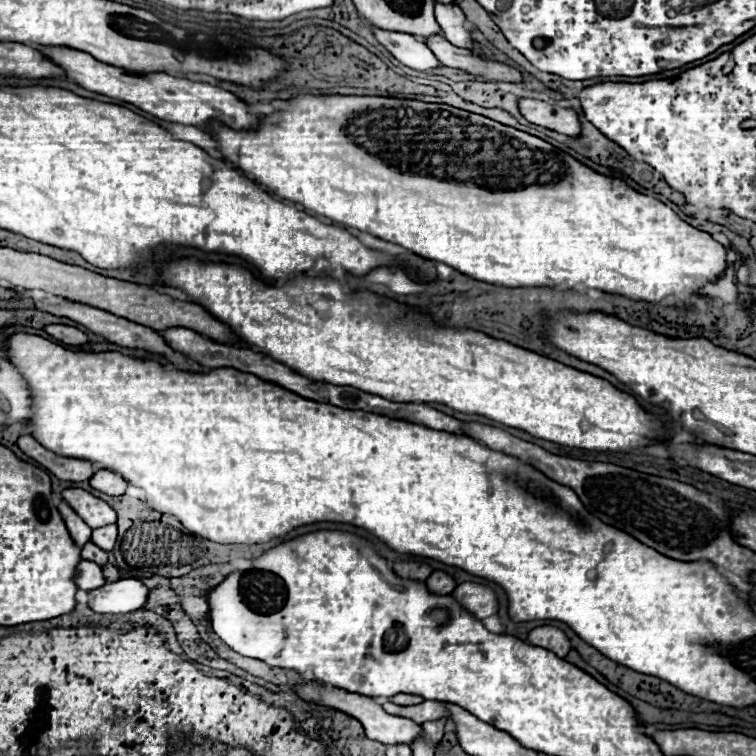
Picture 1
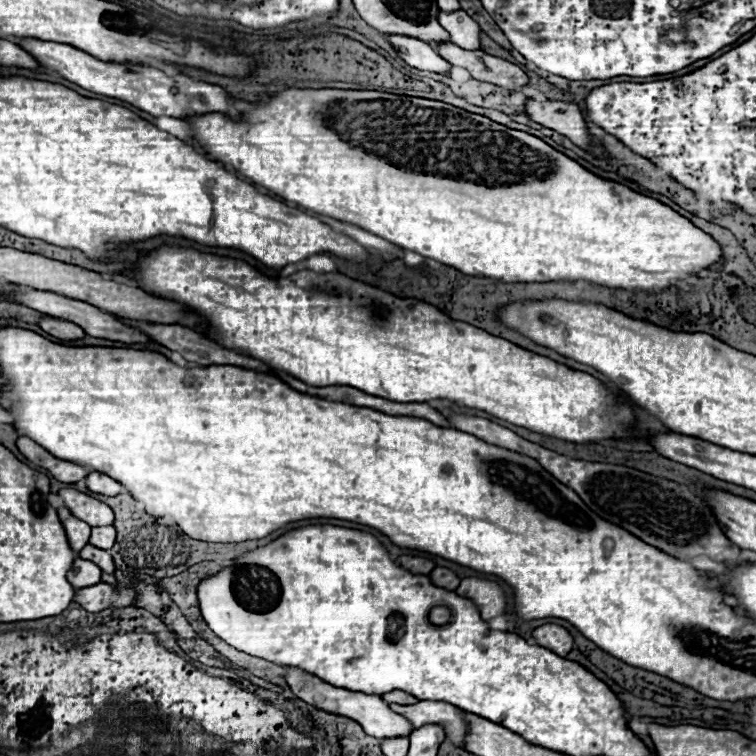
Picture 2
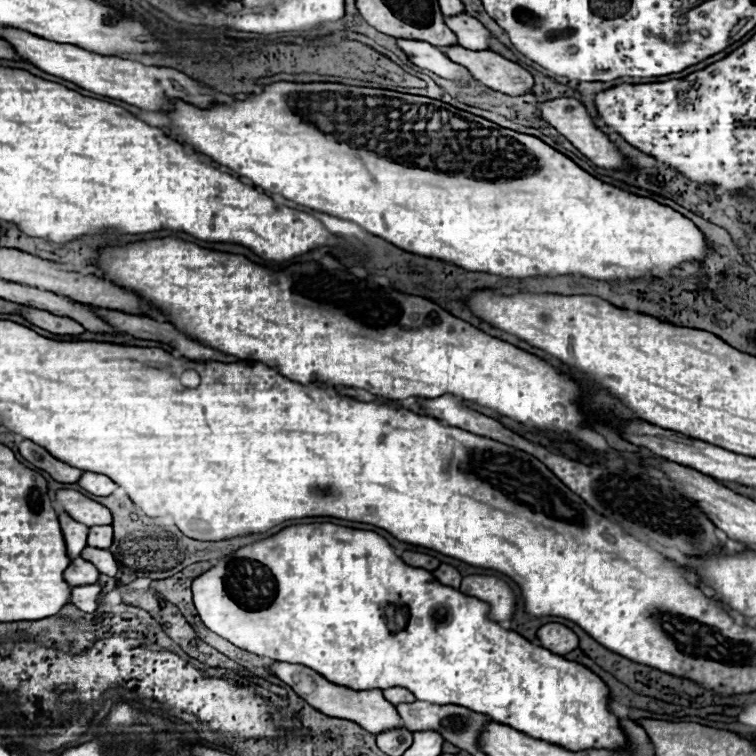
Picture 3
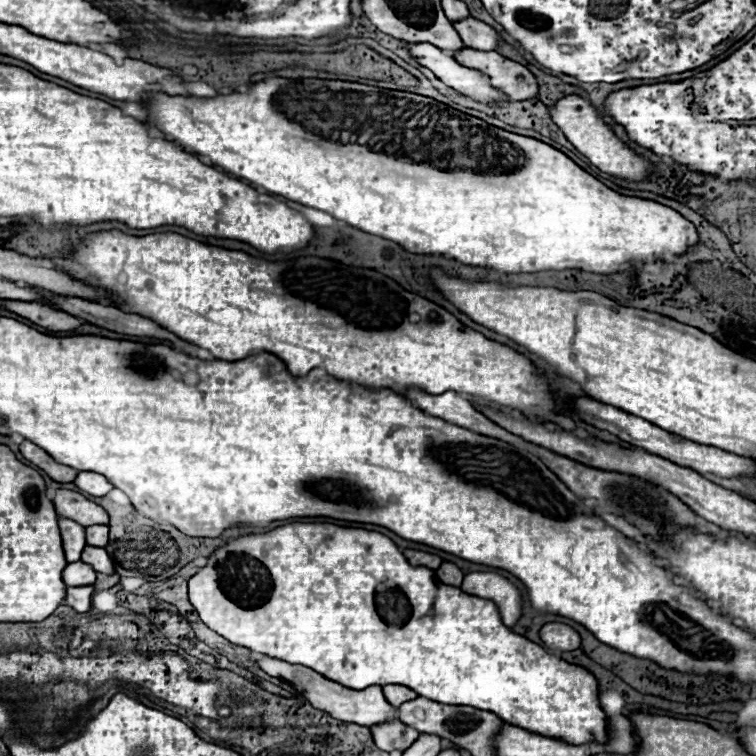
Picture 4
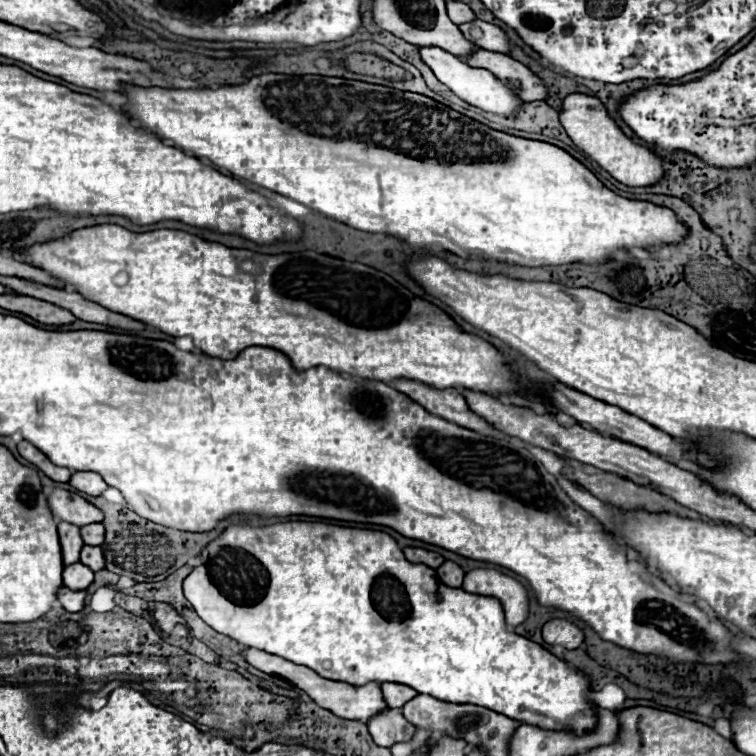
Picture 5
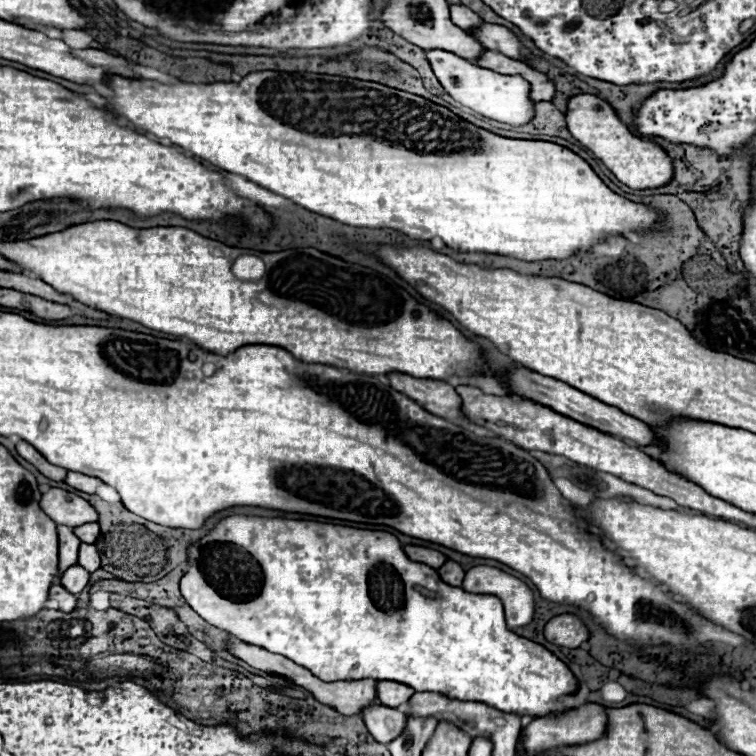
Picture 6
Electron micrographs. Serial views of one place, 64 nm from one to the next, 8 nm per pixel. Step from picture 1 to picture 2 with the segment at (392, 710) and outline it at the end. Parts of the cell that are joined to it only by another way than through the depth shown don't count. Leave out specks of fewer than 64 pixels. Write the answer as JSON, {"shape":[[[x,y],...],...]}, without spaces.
{"shape":[[[418,702],[414,706],[390,706],[396,714],[408,718],[414,728],[420,728],[424,724],[442,724],[446,730],[446,738],[450,738],[454,744],[464,746],[466,736],[466,722],[462,718],[462,710],[456,706],[450,706],[446,702]]]}

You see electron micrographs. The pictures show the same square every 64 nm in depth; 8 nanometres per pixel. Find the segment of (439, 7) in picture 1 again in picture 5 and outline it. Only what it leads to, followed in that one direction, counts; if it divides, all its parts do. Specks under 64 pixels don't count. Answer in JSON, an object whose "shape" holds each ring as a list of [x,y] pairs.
{"shape":[[[472,20],[472,22],[460,24],[458,28],[462,30],[466,40],[470,40],[474,46],[478,46],[482,50],[502,52],[502,54],[508,54],[508,50],[510,50],[510,42],[508,42],[506,34],[494,24],[488,24],[482,20]]]}

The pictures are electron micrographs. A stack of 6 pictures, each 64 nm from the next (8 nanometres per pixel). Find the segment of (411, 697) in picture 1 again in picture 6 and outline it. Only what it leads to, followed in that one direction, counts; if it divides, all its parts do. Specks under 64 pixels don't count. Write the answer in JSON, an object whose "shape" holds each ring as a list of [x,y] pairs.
{"shape":[[[378,682],[376,690],[378,690],[380,704],[390,706],[390,708],[398,708],[398,706],[406,704],[410,700],[410,696],[414,694],[414,690],[410,690],[410,686],[402,686],[400,682]]]}

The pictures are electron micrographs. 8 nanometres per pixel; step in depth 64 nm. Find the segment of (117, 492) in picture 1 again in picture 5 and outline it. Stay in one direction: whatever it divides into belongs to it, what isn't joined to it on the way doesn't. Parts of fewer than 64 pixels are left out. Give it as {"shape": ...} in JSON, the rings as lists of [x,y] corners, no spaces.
{"shape":[[[76,472],[76,474],[72,474],[70,484],[90,496],[100,496],[108,488],[108,484],[96,472]]]}

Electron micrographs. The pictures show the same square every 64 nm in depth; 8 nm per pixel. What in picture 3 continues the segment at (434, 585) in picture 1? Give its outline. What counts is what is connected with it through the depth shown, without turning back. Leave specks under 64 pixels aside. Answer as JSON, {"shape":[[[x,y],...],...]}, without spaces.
{"shape":[[[440,564],[432,574],[436,576],[436,580],[440,584],[450,586],[450,588],[458,588],[460,586],[460,580],[462,580],[462,576],[458,574],[458,570],[452,568],[452,566],[448,566],[448,564]]]}

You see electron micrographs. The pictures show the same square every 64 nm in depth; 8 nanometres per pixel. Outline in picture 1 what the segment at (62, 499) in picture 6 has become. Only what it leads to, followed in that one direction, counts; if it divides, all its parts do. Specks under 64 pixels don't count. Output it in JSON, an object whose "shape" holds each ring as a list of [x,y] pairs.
{"shape":[[[68,488],[62,492],[62,496],[90,528],[102,528],[116,522],[116,512],[104,500],[82,488]]]}

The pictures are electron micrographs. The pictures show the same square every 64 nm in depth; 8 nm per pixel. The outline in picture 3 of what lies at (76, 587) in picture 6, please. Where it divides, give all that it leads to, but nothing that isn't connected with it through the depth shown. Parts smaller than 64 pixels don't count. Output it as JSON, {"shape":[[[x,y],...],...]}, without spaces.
{"shape":[[[82,558],[72,560],[72,564],[70,564],[70,566],[66,568],[66,572],[64,572],[64,580],[66,580],[70,586],[96,584],[96,582],[98,582],[98,576],[100,576],[100,572],[96,570],[96,566],[90,564],[90,562],[84,562]]]}

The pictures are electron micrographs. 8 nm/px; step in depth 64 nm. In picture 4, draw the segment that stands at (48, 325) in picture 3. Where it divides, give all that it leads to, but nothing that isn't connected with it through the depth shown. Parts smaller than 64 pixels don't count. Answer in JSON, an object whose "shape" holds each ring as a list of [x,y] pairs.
{"shape":[[[4,300],[4,302],[10,312],[16,312],[16,314],[28,318],[30,322],[34,322],[46,330],[52,330],[52,332],[76,330],[82,324],[78,318],[70,316],[68,312],[54,310],[50,306],[42,306],[36,302],[14,302],[14,300]]]}

